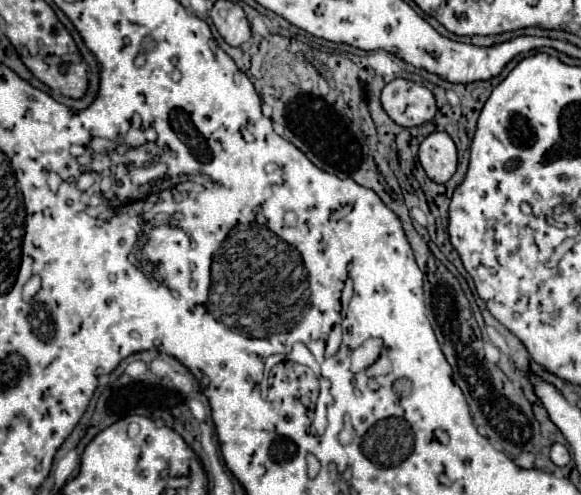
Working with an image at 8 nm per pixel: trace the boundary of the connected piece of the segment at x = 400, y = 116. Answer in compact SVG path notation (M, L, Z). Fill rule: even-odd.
M395 78L383 88L381 104L387 116L399 126L419 126L437 112L433 92L403 78Z

